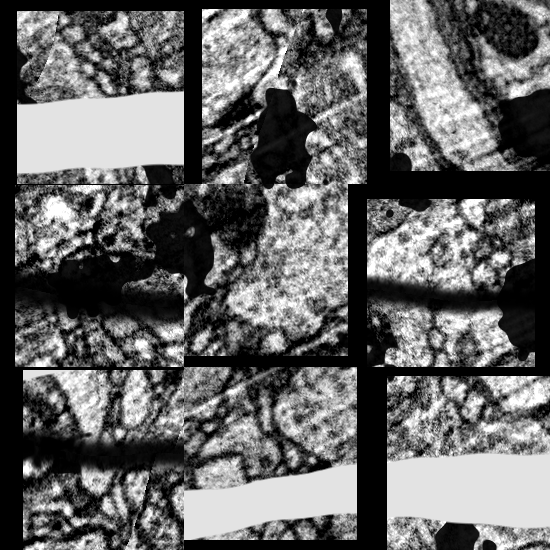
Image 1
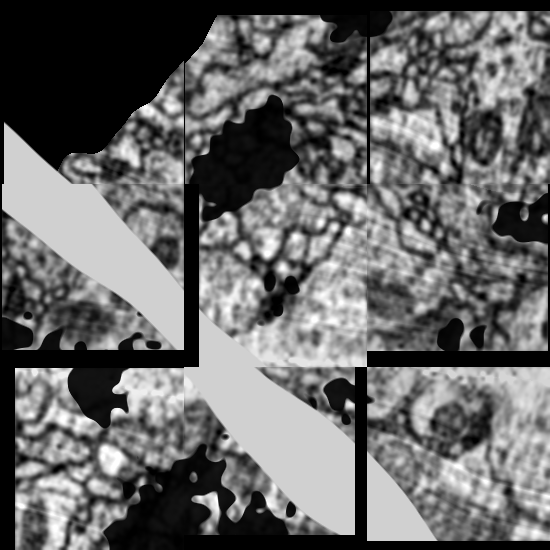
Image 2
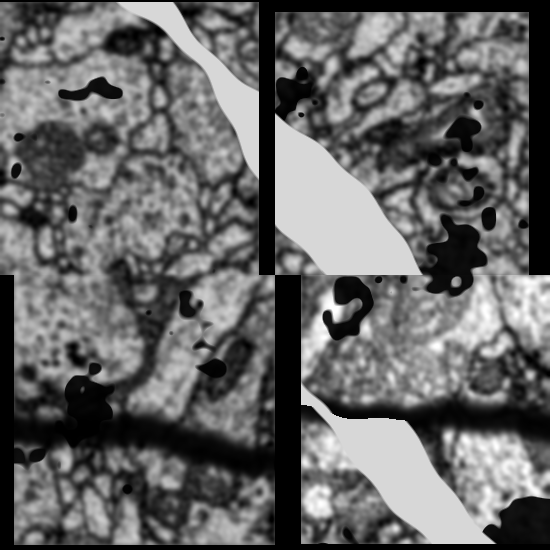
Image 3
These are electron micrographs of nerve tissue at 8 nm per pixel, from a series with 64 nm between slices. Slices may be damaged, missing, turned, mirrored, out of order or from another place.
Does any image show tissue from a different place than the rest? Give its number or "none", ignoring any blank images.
none

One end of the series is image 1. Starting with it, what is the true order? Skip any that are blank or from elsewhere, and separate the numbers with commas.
1, 3, 2

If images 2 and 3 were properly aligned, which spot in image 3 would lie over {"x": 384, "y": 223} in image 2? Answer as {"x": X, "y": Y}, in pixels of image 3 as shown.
{"x": 46, "y": 482}

